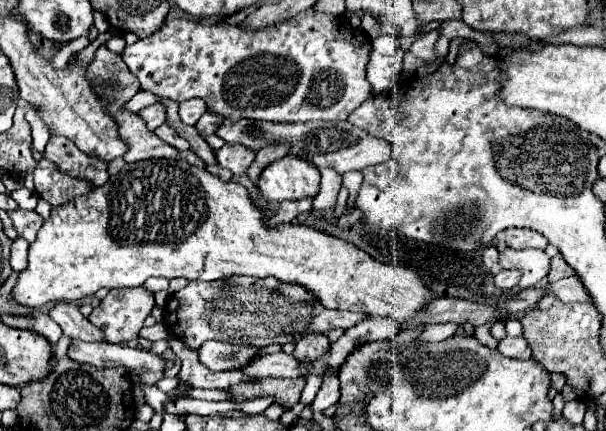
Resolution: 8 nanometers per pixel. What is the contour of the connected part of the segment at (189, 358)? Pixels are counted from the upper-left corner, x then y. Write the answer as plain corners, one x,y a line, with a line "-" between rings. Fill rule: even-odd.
177,338
170,339
169,346
180,361
182,361
180,379
186,381
192,387
228,389
228,387
234,387
234,385
240,385
240,383
252,383
252,377
244,375
242,371
222,371
222,373
208,371
204,365
198,363
196,351
186,347

